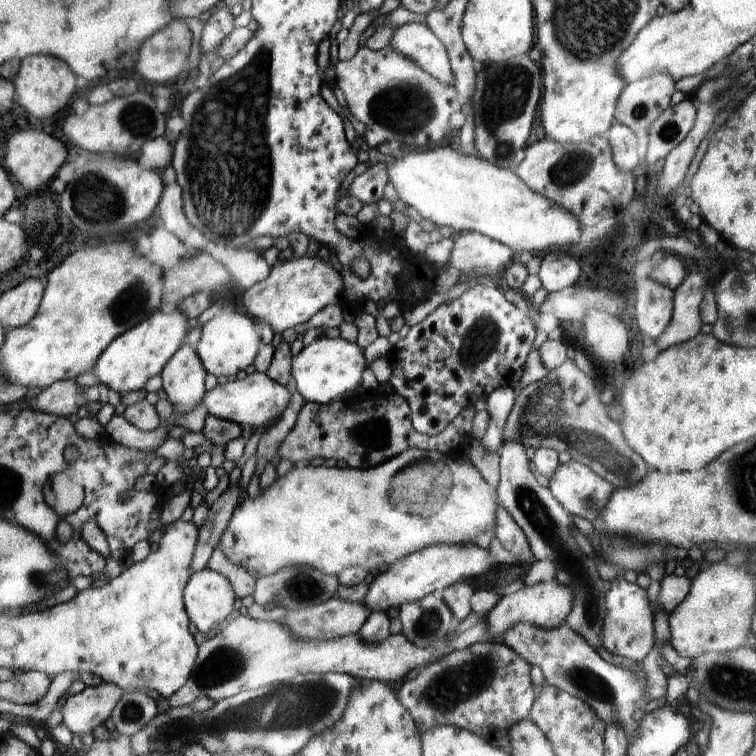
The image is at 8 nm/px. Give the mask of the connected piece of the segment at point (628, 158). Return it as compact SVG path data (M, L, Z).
M615 121L603 137L611 144L615 164L624 172L632 172L642 161L638 137L628 126Z

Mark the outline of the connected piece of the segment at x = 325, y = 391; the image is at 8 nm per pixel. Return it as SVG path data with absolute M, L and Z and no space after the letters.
M318 338L292 360L292 378L296 382L296 388L304 401L316 402L317 404L329 404L337 399L352 395L356 386L360 384L360 376L366 368L366 360L362 356L362 350L356 346L356 342L347 342L343 338Z

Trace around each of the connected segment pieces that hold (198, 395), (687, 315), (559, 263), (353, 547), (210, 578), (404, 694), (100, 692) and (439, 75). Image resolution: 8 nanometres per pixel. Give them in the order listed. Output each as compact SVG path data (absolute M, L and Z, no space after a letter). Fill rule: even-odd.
M184 343L160 374L167 400L178 410L176 414L184 416L203 402L206 395L204 376L206 369L199 354Z
M686 274L682 284L674 290L671 322L666 332L655 340L659 351L688 342L701 332L700 304L708 286L700 274Z
M563 254L558 258L544 258L537 275L542 281L542 287L548 293L554 293L580 282L580 272L582 270L578 262L569 255Z
M410 448L395 459L370 469L354 469L342 464L332 468L314 467L299 461L284 476L277 476L268 488L260 489L255 497L247 496L242 500L242 504L234 510L228 528L222 540L218 542L218 547L230 564L242 566L255 579L272 576L276 572L283 571L284 568L295 566L310 566L324 574L336 576L347 567L364 568L371 572L380 564L390 566L395 564L396 560L404 559L404 556L411 555L412 552L420 551L422 548L432 547L434 544L476 544L480 548L489 549L490 540L495 538L499 506L497 490L484 480L483 474L470 461L466 462L458 457L452 458L449 454L444 455L436 451ZM422 458L430 462L442 460L448 470L454 470L452 494L448 496L446 506L434 516L423 518L398 514L394 512L386 494L390 488L390 480L398 470Z
M208 567L193 572L187 586L186 604L196 631L209 634L210 628L228 618L234 602L236 594L226 576Z
M502 640L474 644L465 650L446 654L442 660L436 660L427 669L420 670L416 678L400 683L399 686L400 700L411 713L420 732L442 725L456 725L459 729L468 729L476 733L476 736L483 737L489 744L504 738L509 733L508 730L511 730L510 726L514 727L523 720L530 721L530 710L533 710L536 703L530 682L530 664Z
M103 682L95 687L86 687L82 692L71 695L63 708L64 723L79 739L86 732L94 732L111 717L116 704L123 696L123 689Z
M410 23L400 26L395 30L389 46L410 57L429 76L454 86L454 72L446 46L427 25Z

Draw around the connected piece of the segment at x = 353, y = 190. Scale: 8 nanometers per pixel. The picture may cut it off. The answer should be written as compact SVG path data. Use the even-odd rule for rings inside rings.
M379 162L362 174L353 176L348 184L348 194L364 205L376 205L383 198L384 187L389 181L386 167L386 162Z

